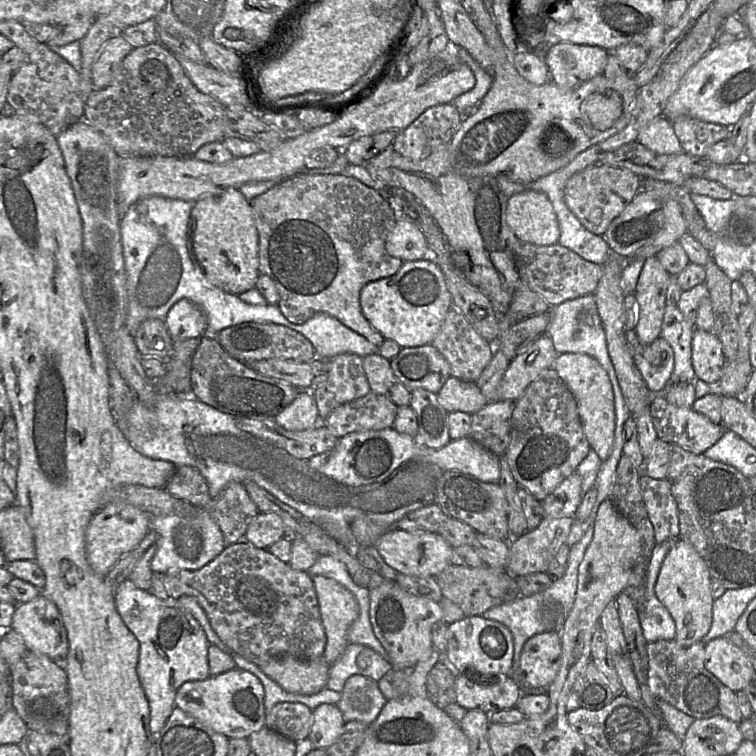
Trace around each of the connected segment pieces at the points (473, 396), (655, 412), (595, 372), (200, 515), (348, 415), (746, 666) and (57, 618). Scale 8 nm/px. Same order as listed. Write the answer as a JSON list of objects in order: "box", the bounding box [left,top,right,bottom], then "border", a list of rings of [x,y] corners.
[{"box":[437,376,488,415],"border":[[[452,376],[437,393],[437,398],[448,413],[461,411],[472,415],[488,403],[474,381],[464,381]]]},{"box":[650,397,725,454],"border":[[[655,397],[650,416],[659,439],[677,444],[694,454],[703,454],[724,434],[725,428],[690,408],[669,403],[666,397]]]},{"box":[552,353,615,461],"border":[[[582,353],[558,354],[552,367],[576,400],[583,432],[590,448],[602,461],[606,460],[611,453],[615,430],[614,396],[607,372],[595,358]]]},{"box":[150,509,227,574],"border":[[[202,509],[189,515],[151,516],[150,530],[158,535],[157,549],[150,563],[152,572],[165,574],[170,569],[200,570],[227,546],[218,524]]]},{"box":[322,391,398,438],"border":[[[370,391],[365,396],[336,407],[322,423],[338,438],[353,432],[393,428],[398,406],[384,395]]]},{"box":[705,636,755,692],"border":[[[724,636],[705,644],[705,668],[734,692],[753,683],[755,669],[749,657]]]},{"box":[11,594,68,663],"border":[[[41,594],[33,600],[16,605],[11,628],[19,633],[27,650],[43,654],[61,663],[68,653],[67,632],[57,606]]]}]

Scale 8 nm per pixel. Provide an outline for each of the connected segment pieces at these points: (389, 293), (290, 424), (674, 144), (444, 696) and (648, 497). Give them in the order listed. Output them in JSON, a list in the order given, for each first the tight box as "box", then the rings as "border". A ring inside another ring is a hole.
[{"box":[360,258,452,348],"border":[[[431,258],[406,261],[392,276],[367,283],[360,291],[363,315],[385,339],[394,340],[401,348],[431,344],[440,332],[442,323],[452,308],[451,294],[446,286],[443,272]]]},{"box":[274,390,320,431],"border":[[[301,390],[297,397],[274,421],[288,431],[304,431],[320,423],[316,401],[309,390]]]},{"box":[637,115,683,154],"border":[[[663,115],[657,116],[642,128],[637,141],[658,154],[677,154],[683,151],[671,121]]]},{"box":[426,661,457,709],"border":[[[438,661],[429,671],[426,678],[428,698],[439,709],[456,703],[455,679],[457,673],[451,666]]]},{"box":[640,473,679,543],"border":[[[642,473],[640,488],[648,517],[653,525],[656,543],[679,537],[678,510],[670,483]]]}]

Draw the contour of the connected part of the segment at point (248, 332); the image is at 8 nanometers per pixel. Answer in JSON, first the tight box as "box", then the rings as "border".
{"box":[215,322,317,364],"border":[[[243,322],[221,330],[215,338],[231,357],[243,364],[265,359],[310,361],[317,356],[313,345],[305,336],[275,323]]]}

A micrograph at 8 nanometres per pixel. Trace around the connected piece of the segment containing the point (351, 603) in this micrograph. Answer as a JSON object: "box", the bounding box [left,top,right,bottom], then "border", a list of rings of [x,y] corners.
{"box":[311,577,359,665],"border":[[[311,577],[326,635],[323,657],[332,665],[349,645],[348,631],[358,617],[359,606],[354,595],[334,579]]]}

